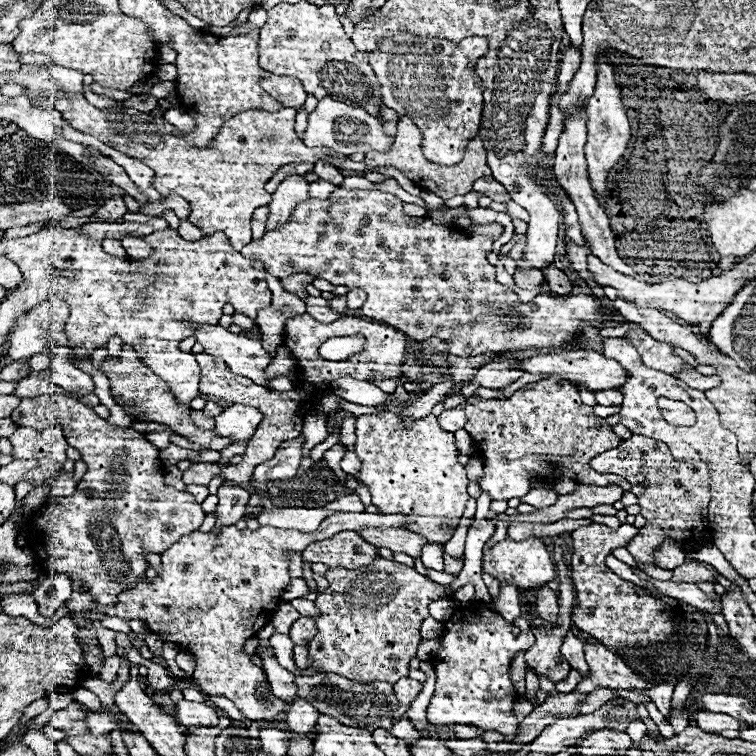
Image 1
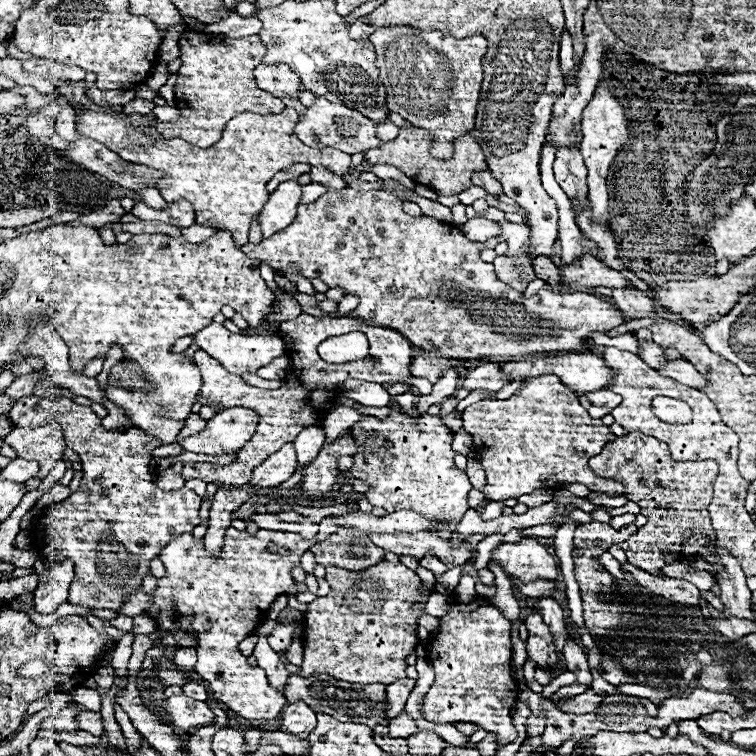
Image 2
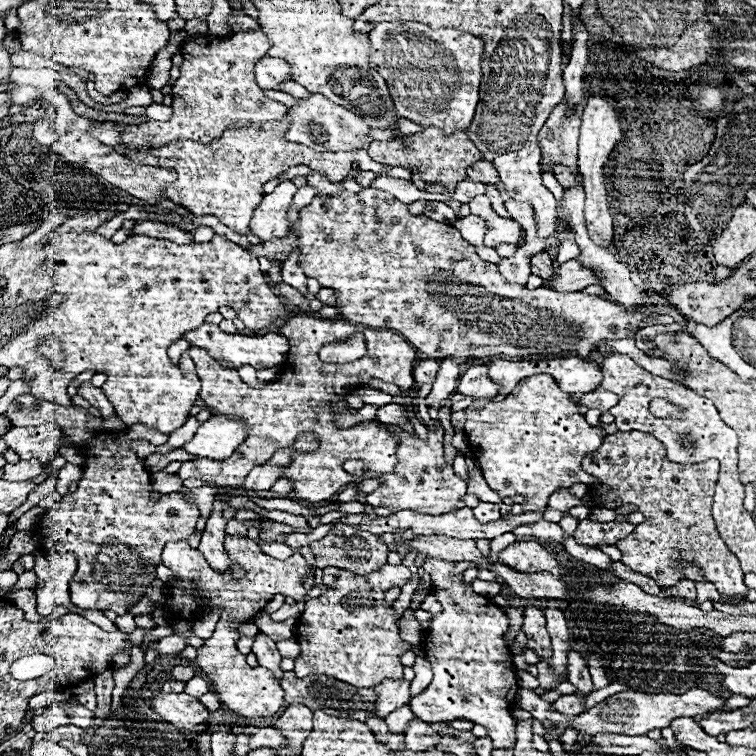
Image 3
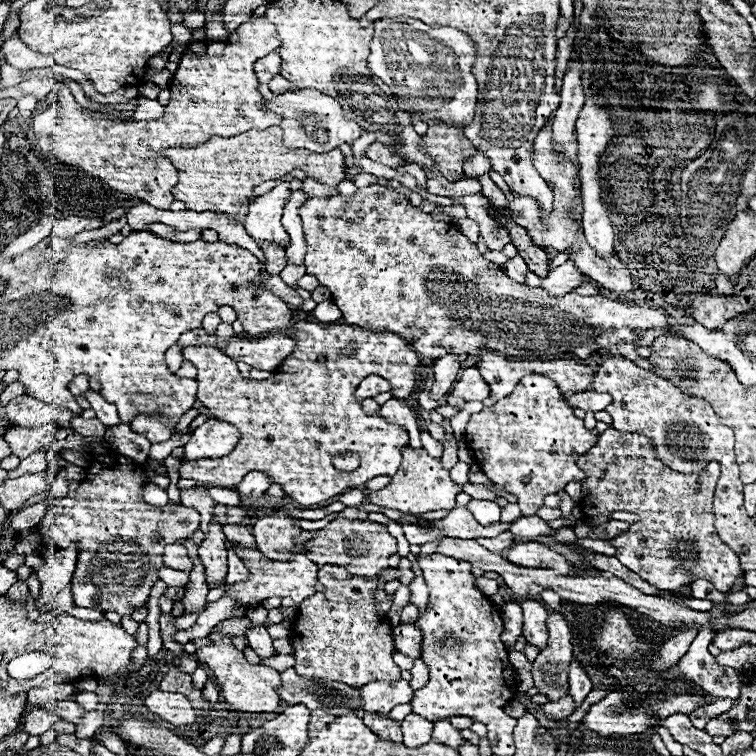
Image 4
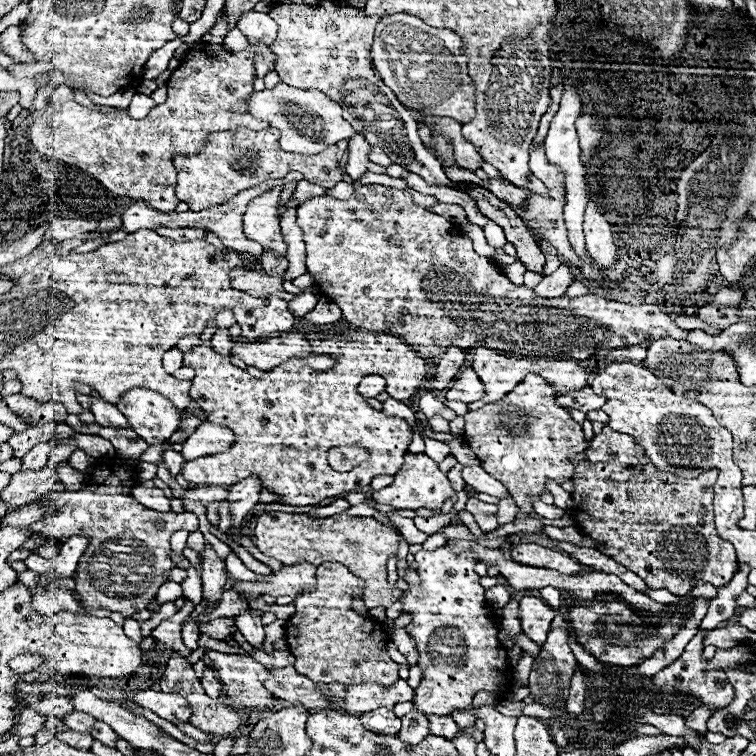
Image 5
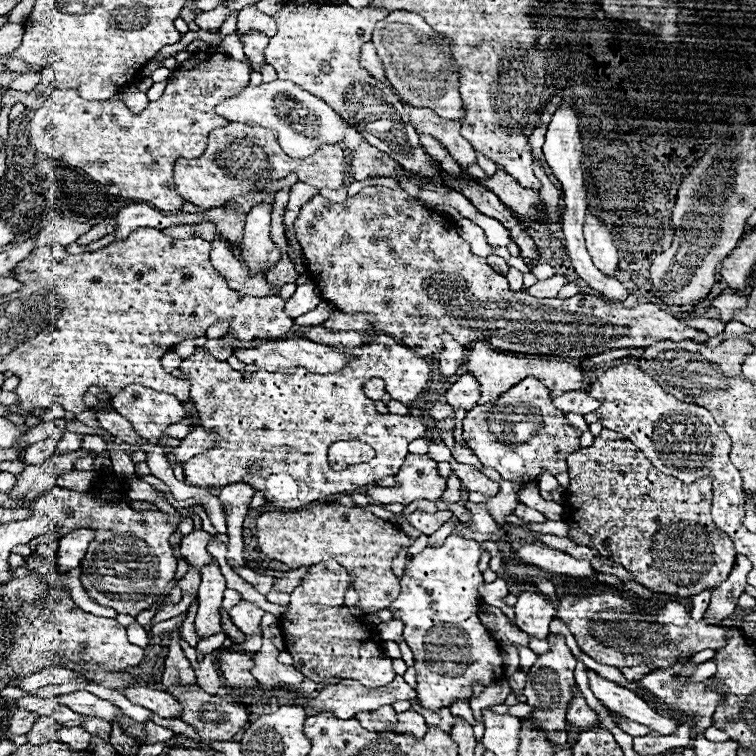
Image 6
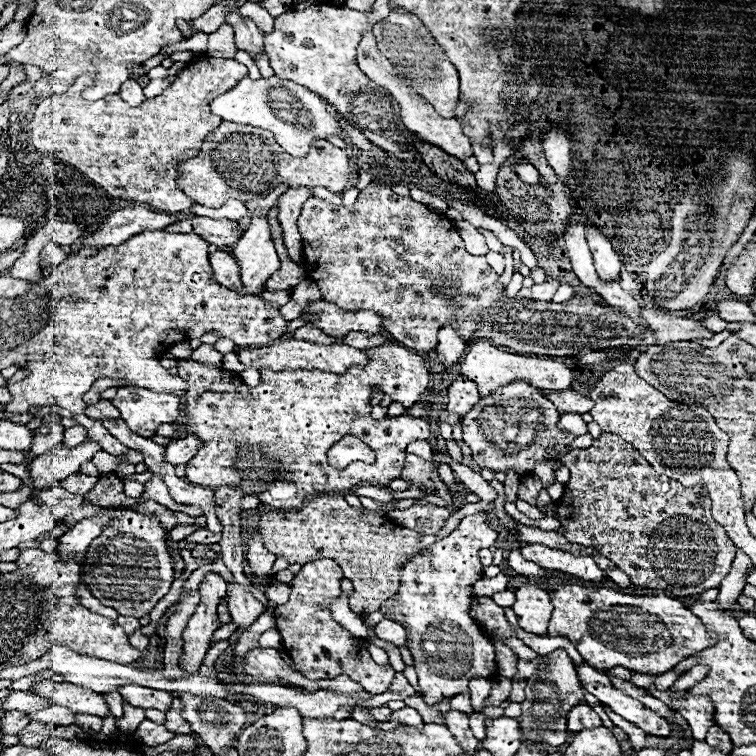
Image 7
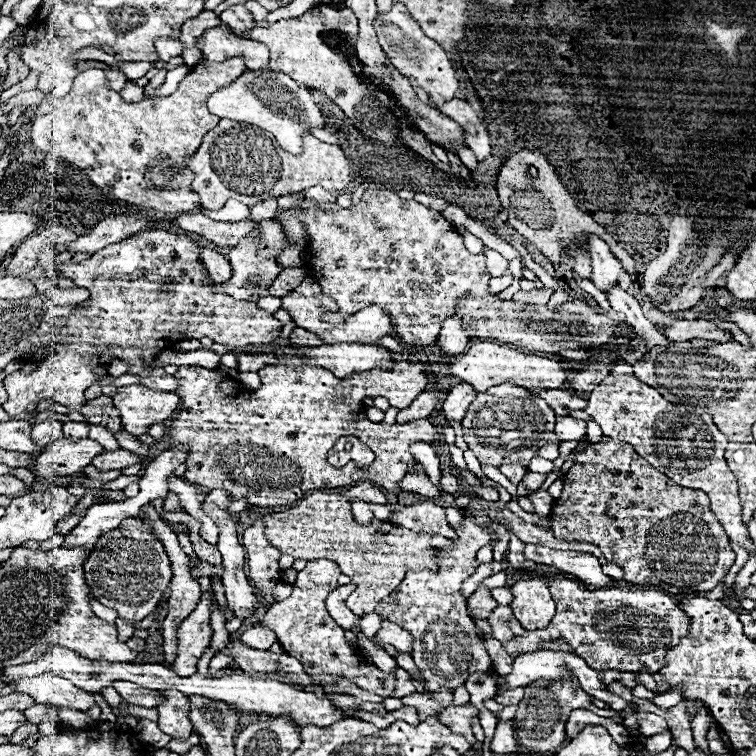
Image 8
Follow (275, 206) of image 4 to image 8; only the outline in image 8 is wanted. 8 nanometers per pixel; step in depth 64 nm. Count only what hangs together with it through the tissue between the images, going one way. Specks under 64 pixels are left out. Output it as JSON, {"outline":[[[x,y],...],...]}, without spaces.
{"outline":[[[260,232],[248,234],[240,244],[236,244],[228,260],[232,264],[232,280],[226,284],[214,284],[216,290],[232,294],[232,298],[242,300],[260,300],[268,294],[272,280],[280,274],[280,264],[276,258],[264,258],[258,254],[262,248]]]}

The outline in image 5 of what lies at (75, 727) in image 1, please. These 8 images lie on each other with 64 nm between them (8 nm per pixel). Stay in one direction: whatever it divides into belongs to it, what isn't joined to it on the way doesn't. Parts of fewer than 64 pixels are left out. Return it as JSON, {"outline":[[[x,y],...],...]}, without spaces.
{"outline":[[[24,708],[16,716],[14,728],[16,728],[18,736],[34,736],[44,728],[44,724],[46,724],[46,716],[42,716],[40,712],[36,712],[32,708]]]}

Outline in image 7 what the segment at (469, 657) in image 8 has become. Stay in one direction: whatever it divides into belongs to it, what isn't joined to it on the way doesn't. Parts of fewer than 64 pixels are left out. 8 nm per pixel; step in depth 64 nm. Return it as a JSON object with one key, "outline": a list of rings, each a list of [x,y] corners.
{"outline":[[[476,514],[466,516],[449,536],[422,550],[404,566],[398,594],[380,608],[388,620],[400,622],[406,628],[420,694],[430,706],[468,692],[472,678],[498,676],[492,640],[484,636],[482,626],[470,616],[474,600],[470,586],[482,578],[483,571],[478,552],[492,546],[496,538],[498,534],[492,534],[488,526],[480,526]]]}

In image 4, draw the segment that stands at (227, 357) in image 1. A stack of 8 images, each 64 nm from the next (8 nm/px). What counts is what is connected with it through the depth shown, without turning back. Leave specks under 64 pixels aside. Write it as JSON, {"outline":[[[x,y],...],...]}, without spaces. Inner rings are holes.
{"outline":[[[204,328],[184,332],[178,340],[180,346],[216,346],[216,334],[206,334]],[[270,334],[258,340],[246,340],[232,336],[226,342],[224,354],[234,362],[246,362],[258,370],[276,370],[284,358],[294,350],[296,340],[286,334]]]}

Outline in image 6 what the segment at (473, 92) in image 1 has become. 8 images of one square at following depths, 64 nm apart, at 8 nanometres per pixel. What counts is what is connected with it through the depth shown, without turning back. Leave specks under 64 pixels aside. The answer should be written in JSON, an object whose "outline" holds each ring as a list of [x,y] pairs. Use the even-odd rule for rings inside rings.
{"outline":[[[402,10],[388,14],[384,20],[376,24],[372,42],[386,70],[386,78],[388,82],[392,82],[390,86],[404,102],[420,108],[430,108],[438,116],[448,120],[464,118],[466,108],[458,90],[460,66],[452,58],[450,44],[436,30],[432,30],[420,16]],[[390,22],[402,22],[406,26],[388,26]]]}

